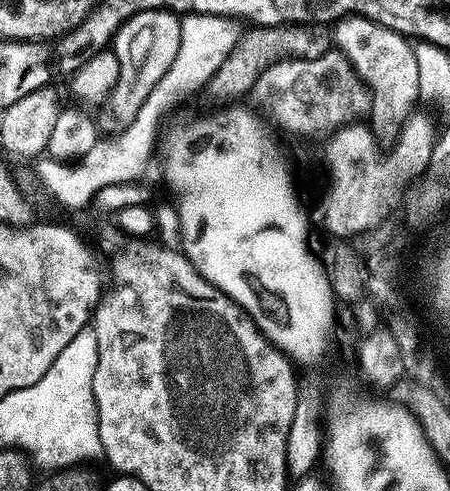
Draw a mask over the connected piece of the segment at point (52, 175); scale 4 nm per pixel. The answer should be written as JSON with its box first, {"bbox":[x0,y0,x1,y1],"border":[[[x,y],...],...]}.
{"bbox":[36,85,163,209],"border":[[[161,85],[151,89],[151,94],[144,100],[138,115],[129,125],[124,126],[119,134],[113,137],[101,137],[87,151],[87,155],[80,157],[73,164],[59,162],[56,158],[43,157],[36,164],[37,173],[41,177],[48,191],[63,204],[79,209],[92,202],[94,195],[109,185],[127,184],[140,182],[150,163],[153,155],[155,139],[159,131],[160,119],[153,117],[148,121],[148,113],[152,111],[153,104],[163,91]]]}

